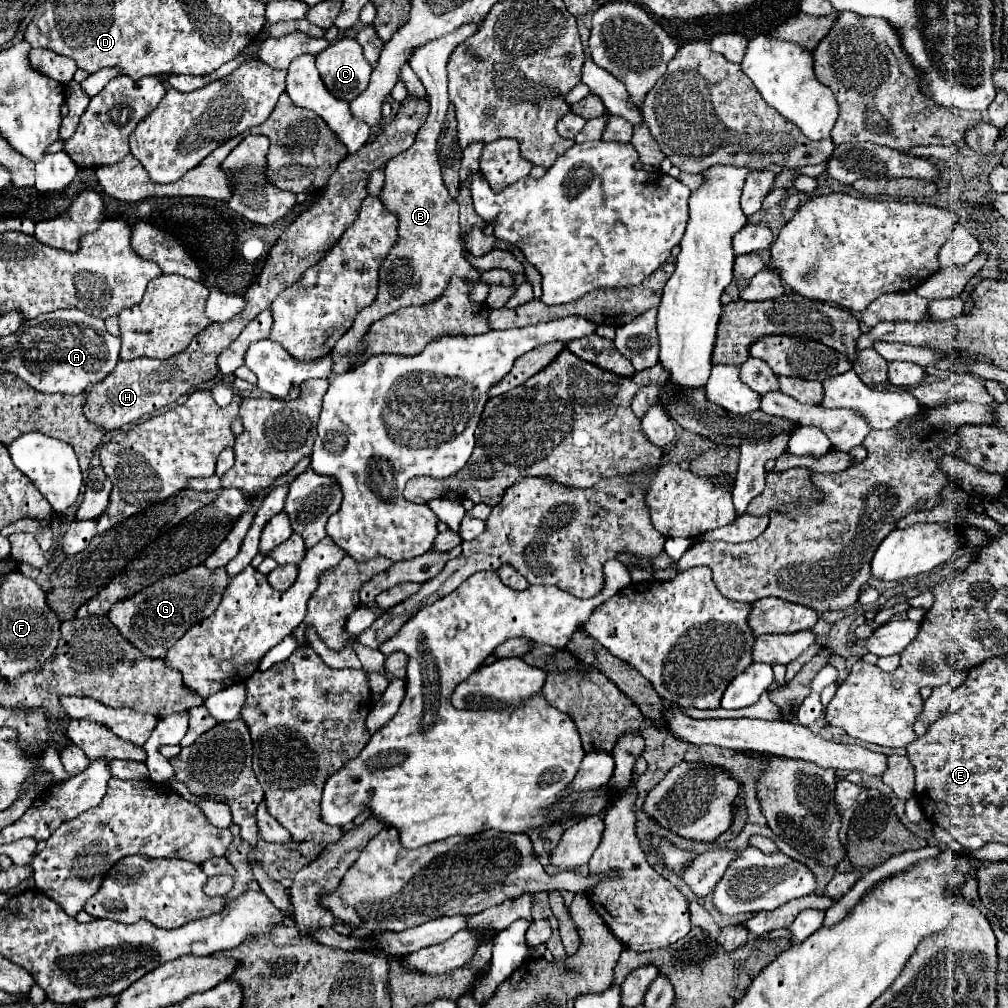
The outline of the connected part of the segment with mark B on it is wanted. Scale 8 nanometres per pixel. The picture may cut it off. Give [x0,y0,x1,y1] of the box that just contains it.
[332,22,500,374]

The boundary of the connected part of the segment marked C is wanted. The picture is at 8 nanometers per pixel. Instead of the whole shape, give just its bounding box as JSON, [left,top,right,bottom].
[316,38,372,102]

